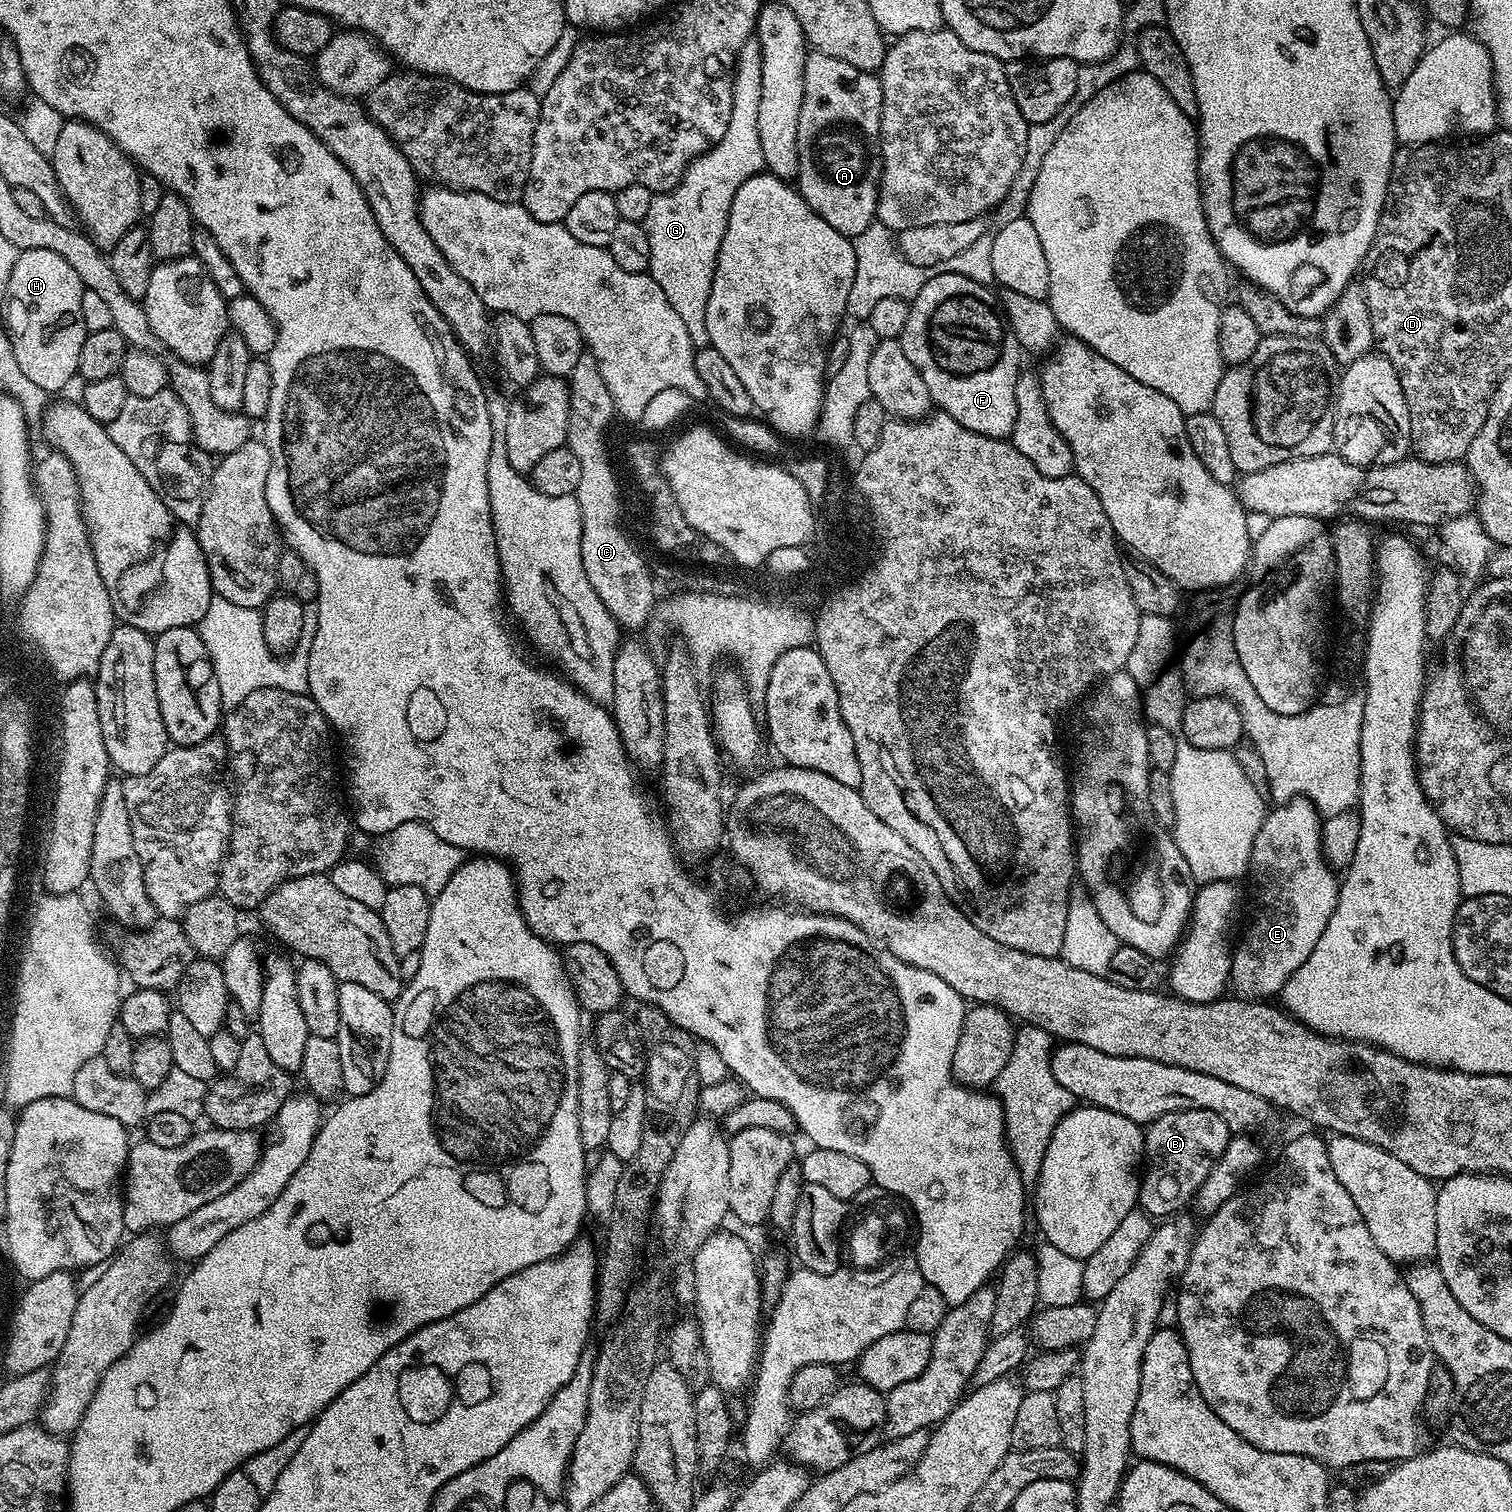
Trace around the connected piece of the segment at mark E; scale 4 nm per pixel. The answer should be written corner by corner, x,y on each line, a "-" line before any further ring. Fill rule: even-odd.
1297,798
1287,800
1285,804
1276,804
1265,815
1258,834
1254,838
1254,846
1250,854
1248,872
1256,883
1256,892
1260,897
1256,900
1256,917
1248,924
1244,937
1239,937
1232,953
1231,987
1236,987
1235,995
1245,1000
1267,1001
1275,997
1286,986
1290,974
1314,954
1314,946
1318,946
1318,938
1322,938
1322,930
1326,930
1326,922
1336,909
1340,880
1337,873
1322,857
1320,850
1320,830
1322,817
1309,800

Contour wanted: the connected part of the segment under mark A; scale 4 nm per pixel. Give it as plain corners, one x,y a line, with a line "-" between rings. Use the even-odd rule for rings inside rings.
809,51
804,58
804,97
798,114
798,170
794,180
805,202
834,230
853,238
862,234
876,220
876,203
880,193
880,119
882,86
876,72
858,70
842,58
-
839,124
860,132
828,132

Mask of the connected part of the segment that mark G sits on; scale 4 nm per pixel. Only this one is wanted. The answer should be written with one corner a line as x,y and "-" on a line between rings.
753,38
747,40
736,55
736,66
732,74
732,113
726,126
726,134
722,134
715,146
709,152
697,156
677,188
667,194
653,195
650,202
650,214
644,219
643,225
648,230
650,238
650,266
648,272
662,286
662,294
674,306
678,318
686,326
686,334
690,334
696,348
709,347
706,334
706,302
710,302
710,290
714,282
714,270
718,250
722,246
722,234
726,234
726,226
730,218
730,206
734,202
734,194
742,182
751,176
765,171
762,158
762,142
758,142
758,102
762,99
762,54
760,42

